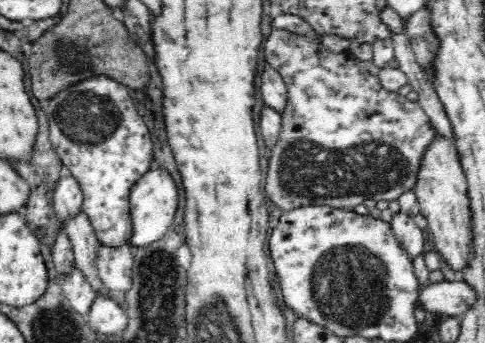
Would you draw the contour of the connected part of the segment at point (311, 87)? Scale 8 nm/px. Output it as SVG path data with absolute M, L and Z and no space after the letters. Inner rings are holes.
M273 28L270 32L267 41L263 46L266 63L279 72L283 82L288 87L288 100L282 113L282 128L276 146L272 149L272 155L269 159L269 169L265 181L265 191L267 197L275 203L275 205L283 212L291 211L303 206L318 206L327 205L331 208L345 209L354 211L357 205L361 205L366 199L373 201L395 201L398 200L403 193L413 190L418 178L419 168L423 159L423 154L434 142L437 136L436 129L430 124L430 117L425 113L425 110L419 105L418 101L411 101L407 96L399 94L399 92L390 92L381 86L378 79L379 68L387 66L394 57L394 42L393 37L383 37L383 39L372 42L373 60L362 61L351 54L349 51L343 53L333 53L321 42L315 42L311 37L291 33L286 29Z

